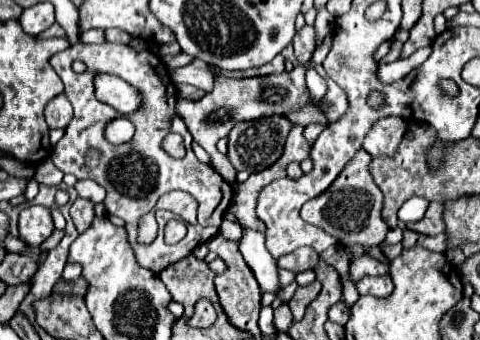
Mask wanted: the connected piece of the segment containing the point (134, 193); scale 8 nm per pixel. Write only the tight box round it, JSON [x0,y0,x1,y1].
[50,43,232,273]

